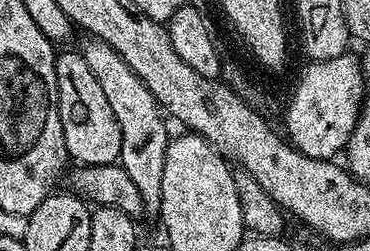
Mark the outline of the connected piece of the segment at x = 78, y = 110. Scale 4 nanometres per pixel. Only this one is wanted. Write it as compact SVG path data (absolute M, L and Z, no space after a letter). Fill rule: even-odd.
M81 51L57 53L56 82L58 83L58 113L64 130L66 151L71 161L83 164L116 164L120 154L120 126L112 106L108 106L108 97L96 74L92 74L88 62L84 62Z

